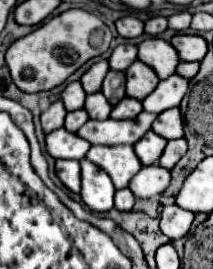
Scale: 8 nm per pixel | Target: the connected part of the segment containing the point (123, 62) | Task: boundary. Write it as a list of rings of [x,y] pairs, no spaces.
[[[118,45],[112,55],[110,55],[110,69],[116,69],[116,71],[126,71],[138,57],[138,47],[136,45]]]

